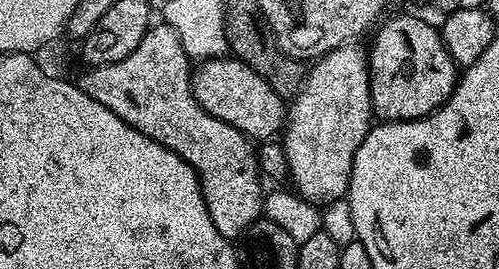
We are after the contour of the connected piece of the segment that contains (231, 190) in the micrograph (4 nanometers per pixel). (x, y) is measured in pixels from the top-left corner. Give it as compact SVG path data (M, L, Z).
M155 22L145 34L145 38L141 38L141 46L137 46L137 50L129 54L129 58L121 58L121 62L113 62L109 66L91 68L88 76L81 80L81 87L85 94L101 102L101 106L113 110L117 118L133 126L133 130L153 138L158 144L173 150L173 154L185 158L189 166L193 166L193 170L199 176L199 185L207 203L209 218L213 218L213 226L217 226L224 238L234 241L243 235L244 230L253 221L263 216L265 188L259 185L261 173L257 148L241 130L213 118L213 114L209 114L200 106L191 89L192 71L192 61L175 27L170 23Z

